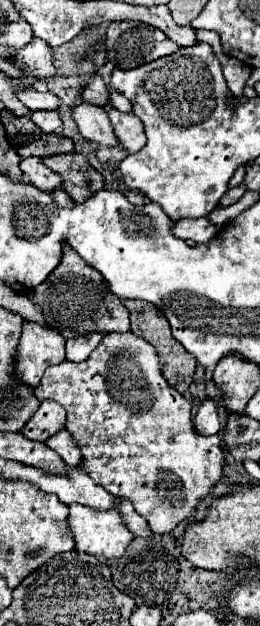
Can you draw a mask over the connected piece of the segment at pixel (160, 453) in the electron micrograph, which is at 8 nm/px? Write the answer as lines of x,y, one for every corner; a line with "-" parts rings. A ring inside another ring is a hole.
126,331
126,333
108,333
104,335
104,341
100,343
102,347
94,349
92,355
84,361
84,363
78,363
78,365
70,365
70,363
60,363
60,365
52,365
46,369
44,377
42,377
42,383
36,387
36,397
38,399
52,399
56,403
60,403
64,409
66,409
66,431
72,435
72,439
76,441
76,445
80,447
82,451
82,467
84,471
94,479
94,483
102,485
108,493
116,495
116,497
128,497
132,503
134,503
134,509
138,515
142,515
152,533
170,533
180,521
188,519
188,515
194,511
194,507
198,505
200,497
204,497
210,487
220,479
222,475
222,465
224,465
224,449
222,449
222,441
218,435
200,435
196,433
194,425
192,425
192,407
190,403
174,389
170,387
164,377
162,377
162,371
160,371
160,365
158,365
158,355
156,355
156,349
144,341
142,337
134,335
132,331

